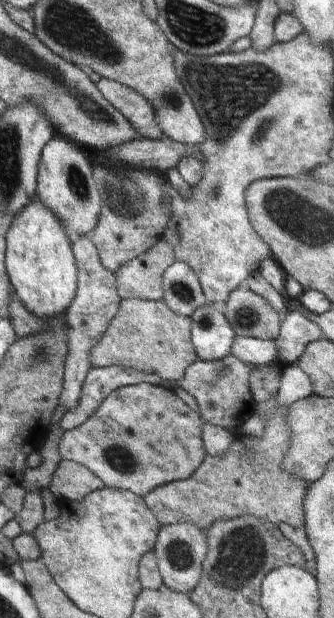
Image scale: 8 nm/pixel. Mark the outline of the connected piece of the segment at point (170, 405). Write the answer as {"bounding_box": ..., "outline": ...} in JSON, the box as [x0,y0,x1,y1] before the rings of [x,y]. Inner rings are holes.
{"bounding_box":[58,383,205,497],"outline":[[[140,383],[113,390],[98,408],[79,427],[64,431],[58,452],[64,460],[74,461],[89,468],[108,488],[128,489],[143,497],[153,488],[183,481],[202,464],[205,446],[202,440],[204,420],[190,409],[172,389],[160,385]]]}

